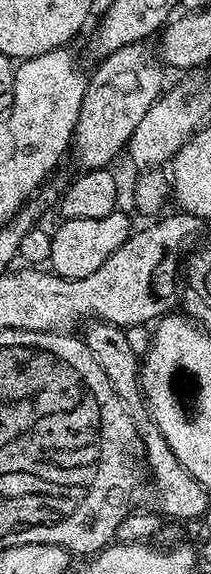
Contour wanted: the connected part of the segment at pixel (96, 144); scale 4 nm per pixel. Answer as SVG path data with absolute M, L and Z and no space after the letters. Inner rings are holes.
M145 41L137 42L131 46L120 48L116 52L105 55L101 59L102 62L95 68L94 74L89 75L84 96L84 104L82 111L78 117L78 123L74 129L74 140L72 143L72 155L76 161L82 165L83 171L101 170L111 165L110 161L117 156L118 153L125 151L130 145L130 137L136 132L136 128L140 124L140 120L144 120L144 116L148 112L148 108L152 108L152 104L163 93L162 86L162 70L159 55L152 47L148 46Z

